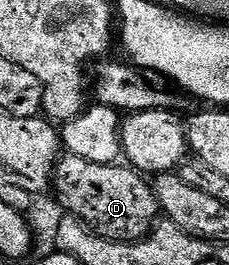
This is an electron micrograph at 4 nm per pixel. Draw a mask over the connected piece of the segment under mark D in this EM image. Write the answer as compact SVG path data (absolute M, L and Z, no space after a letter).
M66 154L55 167L55 191L56 187L57 199L68 214L82 219L103 237L120 243L136 243L144 239L159 219L152 182L128 165L99 165Z

